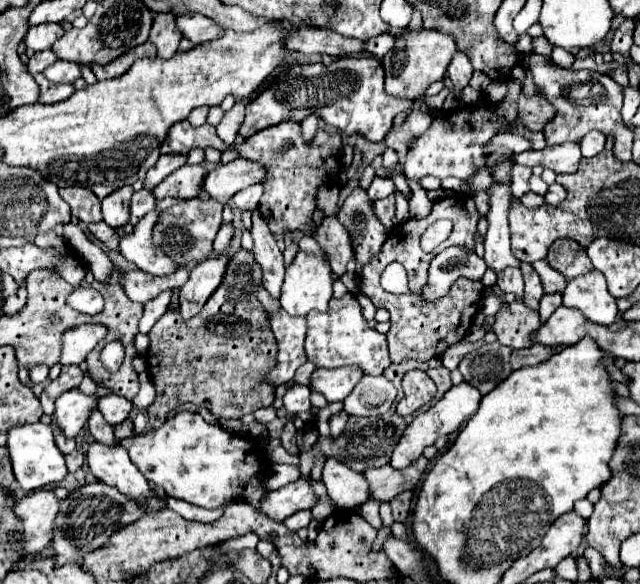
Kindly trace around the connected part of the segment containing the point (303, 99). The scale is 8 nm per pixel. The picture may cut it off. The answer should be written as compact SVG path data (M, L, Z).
M365 56L337 58L327 68L323 64L293 64L265 92L247 104L247 118L243 120L239 134L243 138L249 138L251 134L279 122L301 122L307 114L317 114L327 124L343 130L345 134L357 132L371 142L383 140L391 130L393 118L413 106L413 102L387 96L383 90L383 76L383 64L377 58Z

